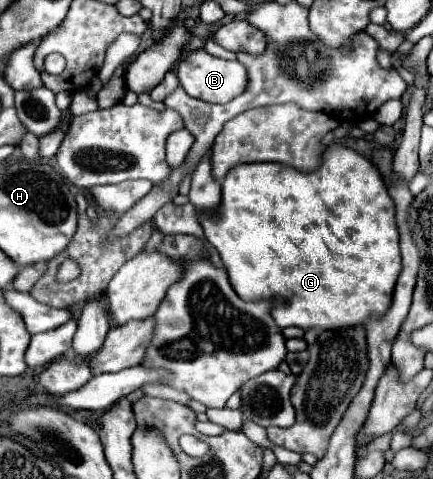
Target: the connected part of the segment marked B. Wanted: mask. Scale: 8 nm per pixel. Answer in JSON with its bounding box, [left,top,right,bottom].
[175,49,247,103]

